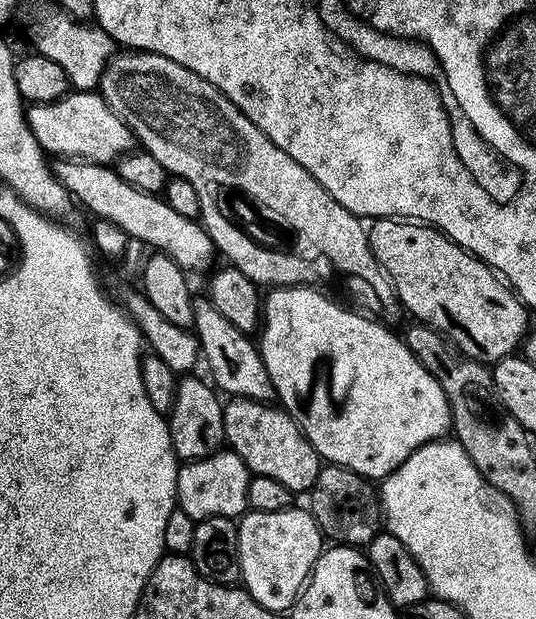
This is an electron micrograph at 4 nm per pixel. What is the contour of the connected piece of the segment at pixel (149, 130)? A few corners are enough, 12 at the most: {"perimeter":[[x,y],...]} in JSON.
{"perimeter":[[113,54],[98,92],[175,178],[223,262],[264,289],[312,263],[263,247],[220,187],[397,310],[361,216],[213,83]]}

